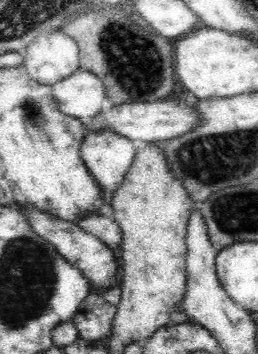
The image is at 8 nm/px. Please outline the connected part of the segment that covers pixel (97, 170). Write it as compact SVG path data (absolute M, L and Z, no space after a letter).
M110 129L86 132L80 146L80 156L90 169L91 176L98 181L98 187L105 192L106 200L111 202L112 193L123 182L123 176L131 168L136 152L144 144L144 141L119 136Z

